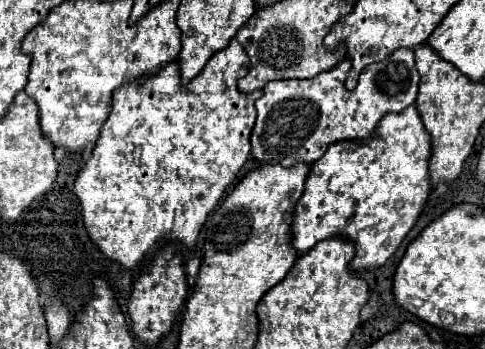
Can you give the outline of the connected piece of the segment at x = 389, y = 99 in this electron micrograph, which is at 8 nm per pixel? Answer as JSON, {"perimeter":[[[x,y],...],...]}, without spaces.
{"perimeter":[[[399,48],[399,52],[393,52],[387,56],[387,60],[381,60],[379,64],[369,64],[361,76],[359,82],[353,90],[345,88],[345,78],[349,72],[349,60],[345,58],[339,62],[335,68],[317,74],[315,78],[307,80],[275,80],[269,82],[263,88],[263,96],[255,102],[257,108],[257,122],[251,134],[251,154],[261,162],[261,164],[281,164],[281,166],[293,166],[297,160],[313,164],[319,160],[325,150],[343,140],[359,140],[359,138],[369,138],[379,124],[379,120],[387,112],[401,112],[407,106],[411,106],[417,98],[417,84],[419,84],[419,72],[415,68],[415,54],[413,50]]]}

